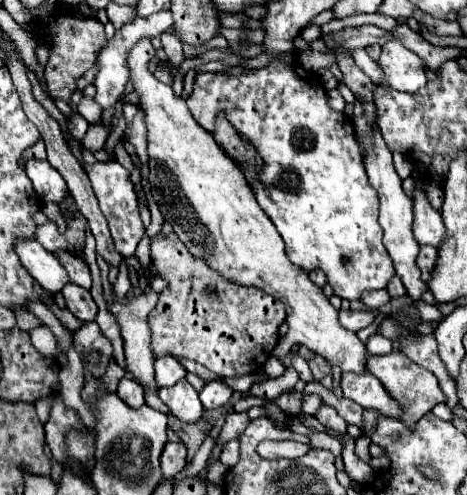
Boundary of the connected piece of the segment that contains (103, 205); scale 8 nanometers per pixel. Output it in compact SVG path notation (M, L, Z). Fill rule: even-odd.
M108 161L108 163L92 163L84 165L84 171L92 183L94 195L98 199L98 205L108 221L114 245L122 257L132 257L136 251L136 245L144 237L144 225L140 221L138 213L138 199L134 193L134 185L130 181L130 173L118 163L118 161Z

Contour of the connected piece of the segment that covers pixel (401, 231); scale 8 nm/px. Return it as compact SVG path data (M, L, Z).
M358 117L354 121L354 127L356 127L356 133L362 137L364 145L366 145L366 159L364 159L364 167L366 167L366 173L370 177L370 185L378 191L378 197L380 197L380 225L384 229L384 247L386 251L390 253L392 261L394 261L394 267L396 267L396 273L400 275L408 295L418 301L420 295L428 289L428 285L420 279L420 271L416 267L416 257L418 257L418 241L414 239L412 235L412 219L414 219L414 213L412 213L412 199L404 195L402 191L402 181L398 177L398 173L394 171L394 165L392 165L392 153L390 149L386 147L384 139L382 139L382 133L378 127L370 127L370 121L368 117Z

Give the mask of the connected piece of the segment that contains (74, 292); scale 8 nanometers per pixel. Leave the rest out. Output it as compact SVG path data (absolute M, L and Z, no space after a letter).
M68 283L62 289L62 295L66 299L66 309L70 313L74 313L78 319L82 319L82 321L94 321L96 319L98 307L96 307L90 291L86 291L74 283Z

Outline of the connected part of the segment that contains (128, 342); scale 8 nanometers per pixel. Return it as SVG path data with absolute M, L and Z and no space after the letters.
M144 293L142 297L128 297L124 301L118 301L114 297L114 303L110 305L112 315L116 317L120 329L122 329L122 339L124 339L124 355L126 355L126 365L128 371L142 381L142 385L152 387L154 391L158 391L158 385L154 381L154 359L152 359L152 349L150 349L150 329L148 329L148 313L156 307L158 303L158 293Z

